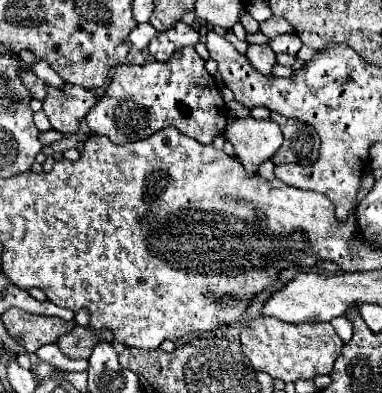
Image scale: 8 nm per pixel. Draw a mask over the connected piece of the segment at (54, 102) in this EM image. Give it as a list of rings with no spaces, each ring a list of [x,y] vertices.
[[[66,84],[64,88],[48,86],[48,96],[44,98],[44,112],[54,130],[68,136],[78,132],[80,120],[96,104],[96,96],[90,90]]]

